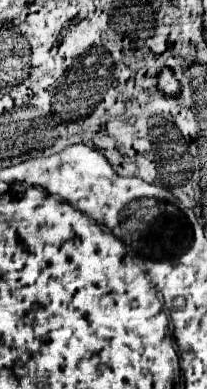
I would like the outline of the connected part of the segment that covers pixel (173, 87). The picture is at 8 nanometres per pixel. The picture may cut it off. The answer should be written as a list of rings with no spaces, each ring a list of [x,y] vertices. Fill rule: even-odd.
[[[164,69],[158,75],[158,85],[166,91],[166,93],[178,93],[180,91],[180,83],[174,79],[174,73],[170,69]]]

